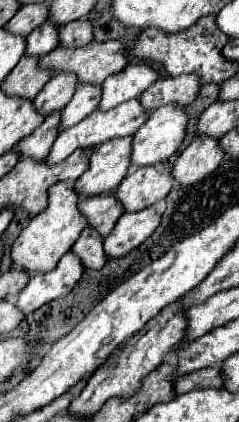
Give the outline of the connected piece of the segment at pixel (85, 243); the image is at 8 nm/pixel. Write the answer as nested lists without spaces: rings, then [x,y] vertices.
[[[88,226],[80,234],[76,244],[72,246],[72,252],[76,252],[82,258],[84,268],[92,268],[92,270],[100,270],[108,260],[104,252],[104,238],[92,226]]]

